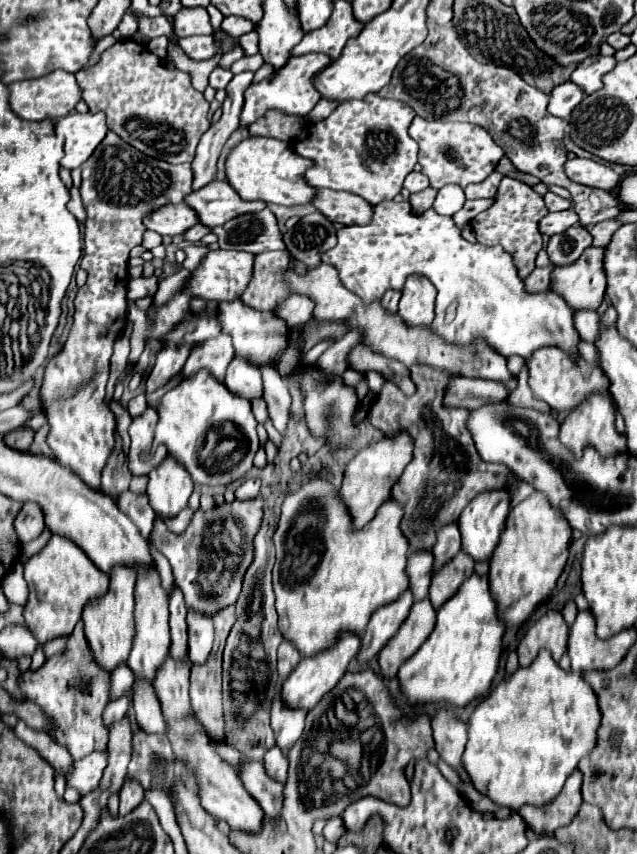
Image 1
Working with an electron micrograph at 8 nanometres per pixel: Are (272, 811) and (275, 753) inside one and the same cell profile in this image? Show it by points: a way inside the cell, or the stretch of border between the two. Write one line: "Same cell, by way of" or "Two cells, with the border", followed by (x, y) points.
Two cells, with the border (263, 761), (265, 771), (274, 780), (285, 783)

